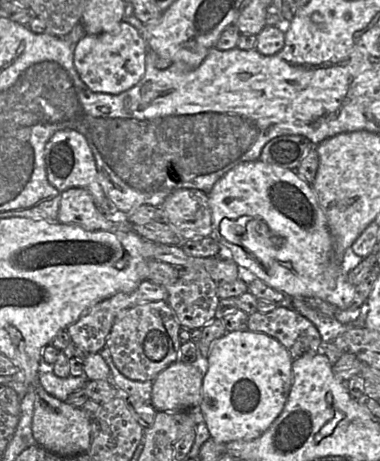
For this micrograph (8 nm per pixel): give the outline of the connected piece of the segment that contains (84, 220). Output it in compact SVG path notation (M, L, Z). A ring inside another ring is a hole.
M69 188L61 192L58 221L88 231L109 230L113 225L99 213L92 195L84 188Z

